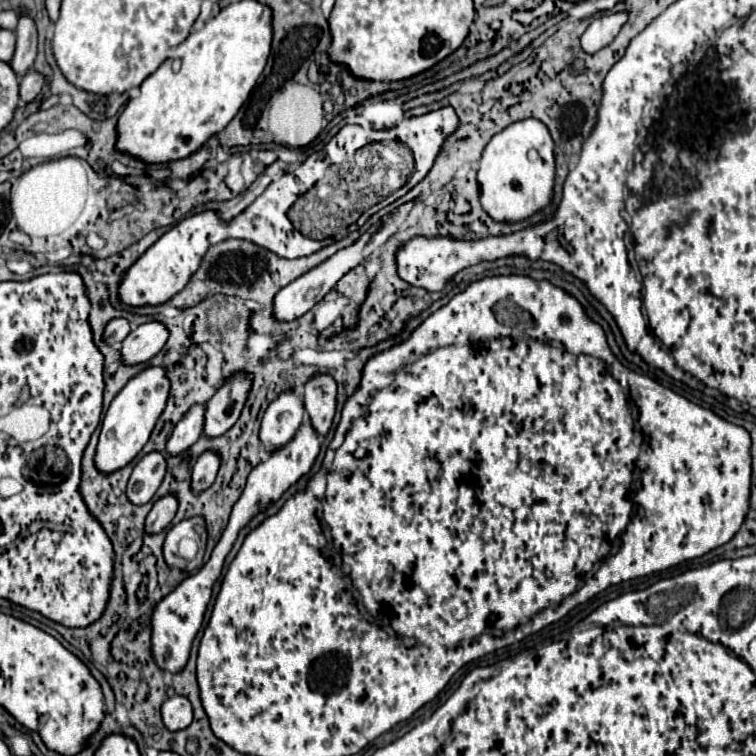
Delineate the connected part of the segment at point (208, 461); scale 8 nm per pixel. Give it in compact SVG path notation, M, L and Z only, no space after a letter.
M212 451L202 453L196 461L196 465L192 467L192 485L190 485L192 491L208 489L216 479L218 467L220 467L220 459L216 453L212 453Z

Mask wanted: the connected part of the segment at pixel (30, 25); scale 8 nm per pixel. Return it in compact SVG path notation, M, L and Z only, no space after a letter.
M20 15L18 29L16 29L16 53L14 59L10 61L10 67L18 77L24 77L36 59L36 43L38 43L38 33L34 27L34 21L28 15Z

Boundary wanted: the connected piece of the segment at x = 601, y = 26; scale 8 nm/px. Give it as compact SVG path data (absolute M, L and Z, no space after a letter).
M616 13L616 15L602 15L602 17L596 17L588 29L584 31L582 35L582 41L580 41L580 47L586 51L586 53L596 53L600 49L604 49L606 45L610 45L614 41L614 37L618 35L620 27L626 23L628 15L626 13Z

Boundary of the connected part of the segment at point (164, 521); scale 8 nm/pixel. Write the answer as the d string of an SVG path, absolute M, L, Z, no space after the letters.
M166 495L166 497L158 499L158 501L154 503L152 511L150 511L148 517L146 517L144 531L150 533L150 535L164 531L164 529L172 523L172 519L174 519L174 515L176 515L176 505L178 505L178 501L176 501L174 495Z

